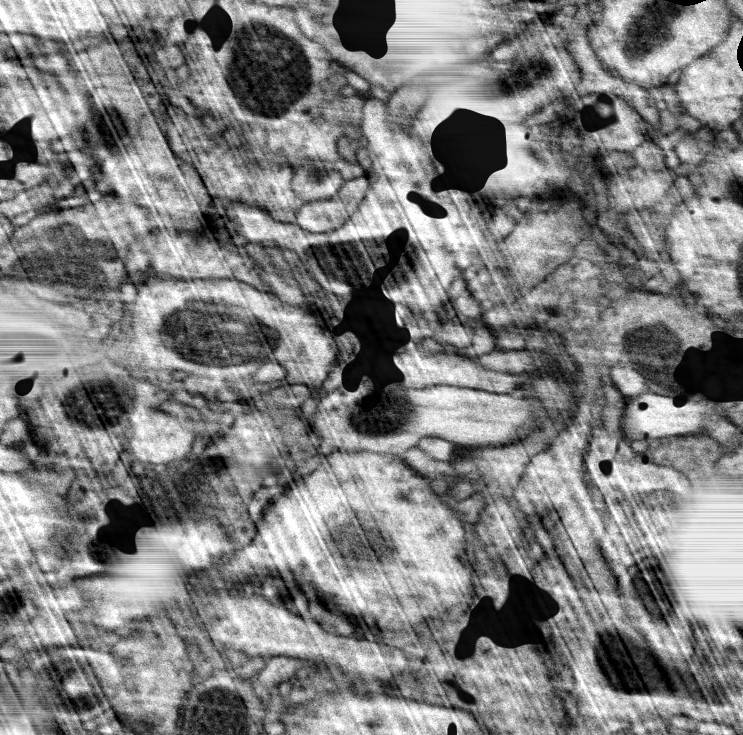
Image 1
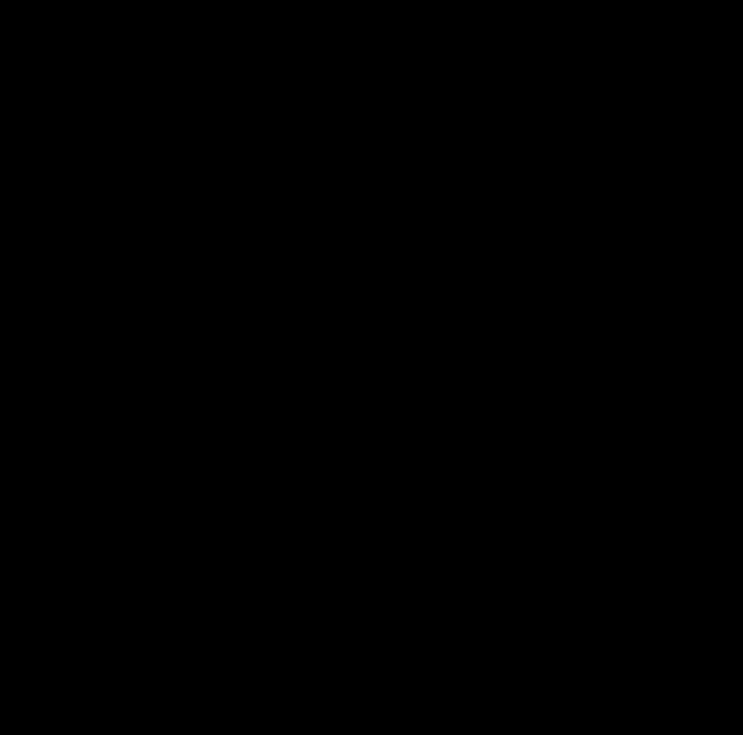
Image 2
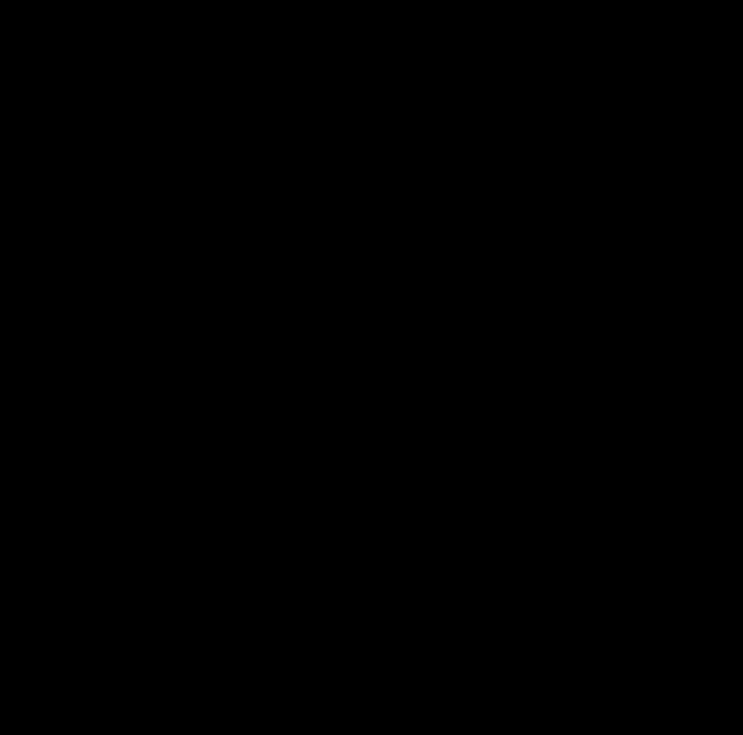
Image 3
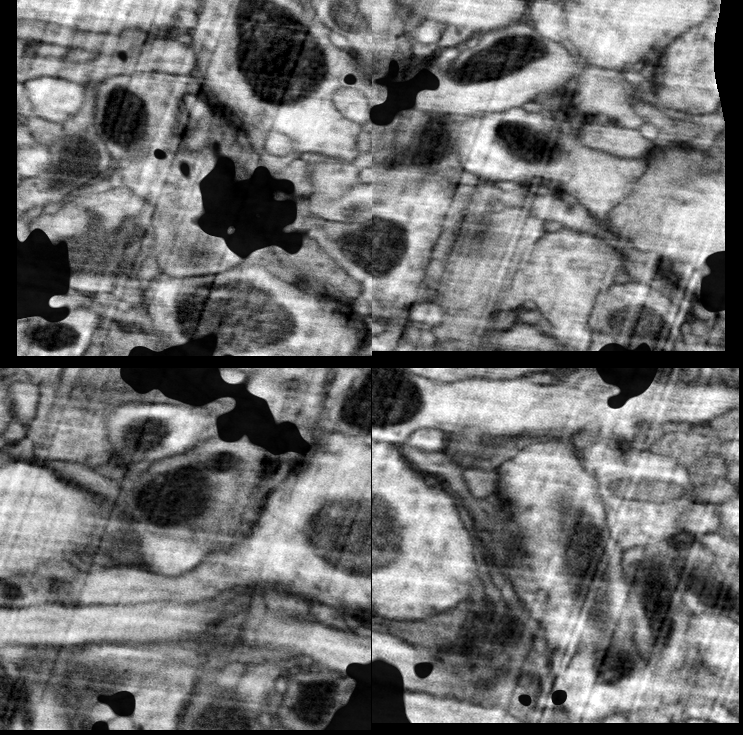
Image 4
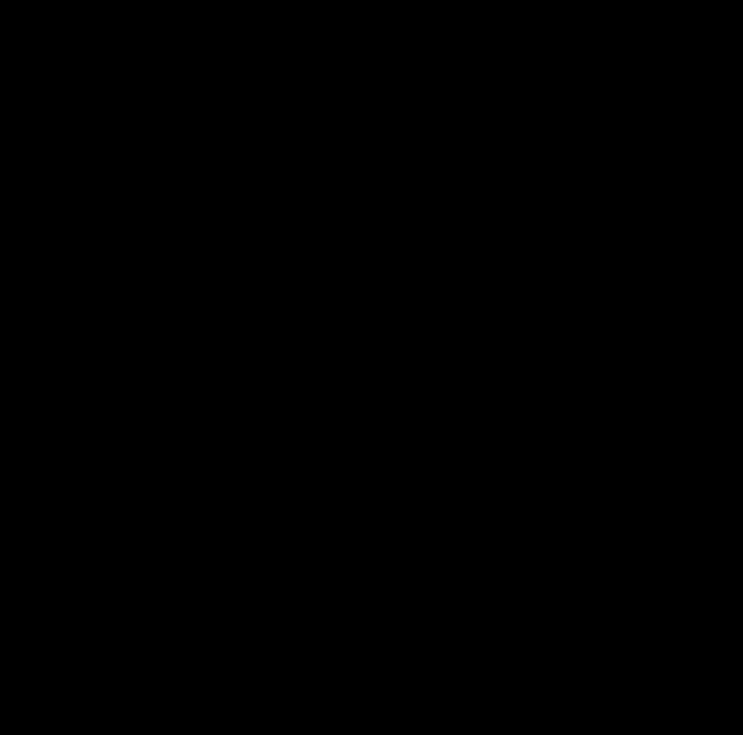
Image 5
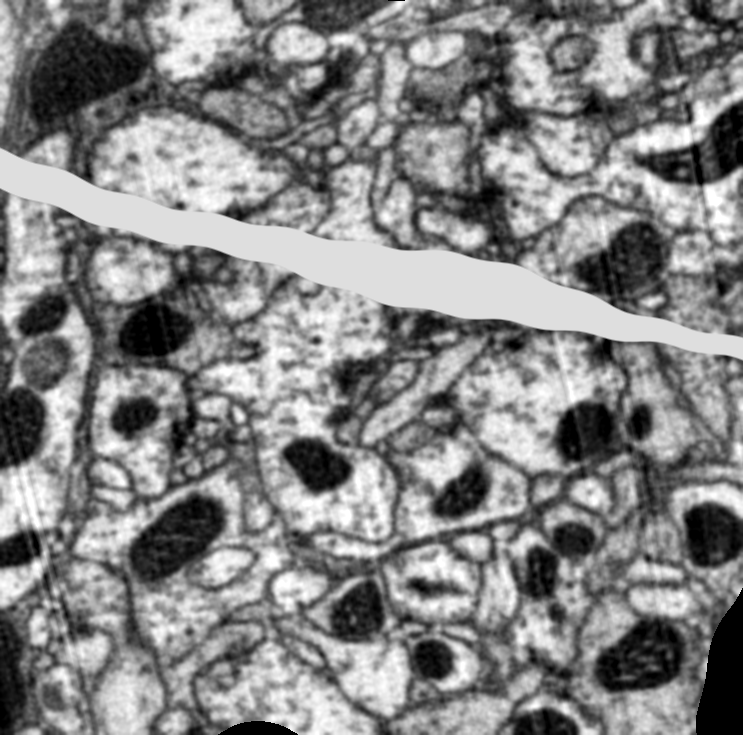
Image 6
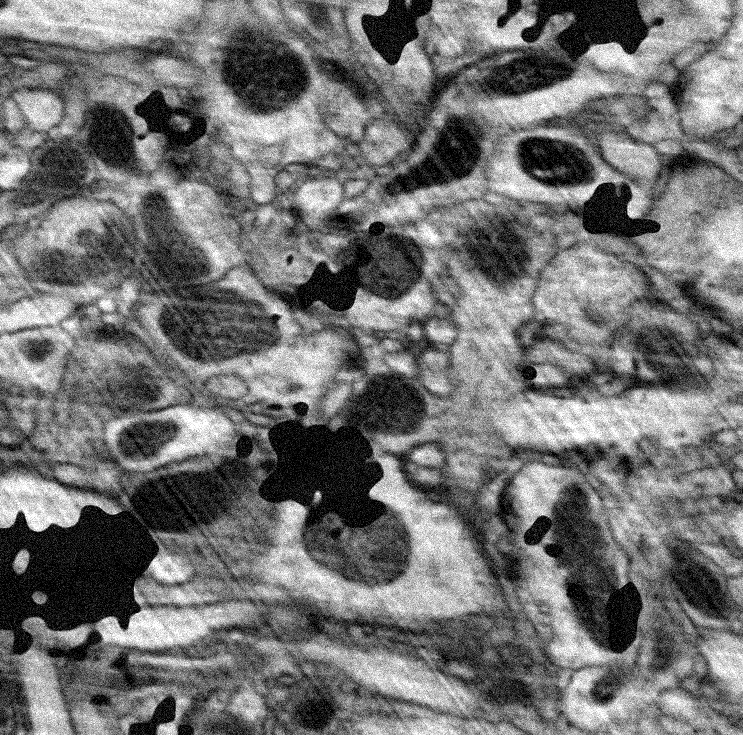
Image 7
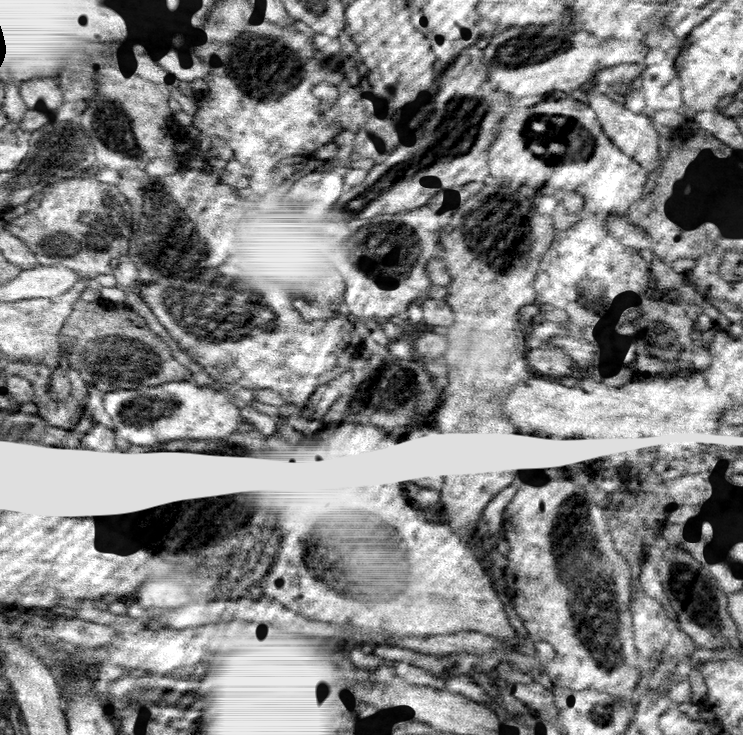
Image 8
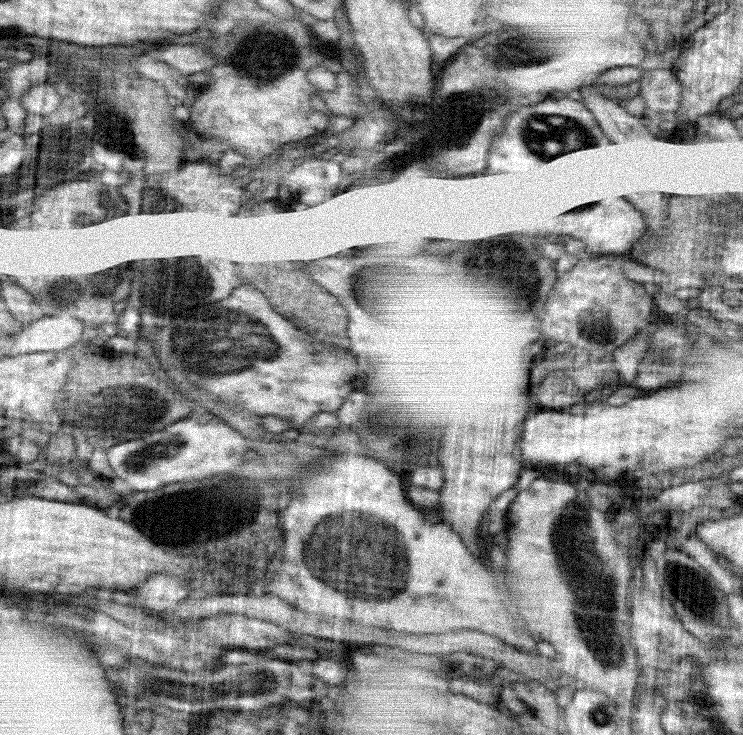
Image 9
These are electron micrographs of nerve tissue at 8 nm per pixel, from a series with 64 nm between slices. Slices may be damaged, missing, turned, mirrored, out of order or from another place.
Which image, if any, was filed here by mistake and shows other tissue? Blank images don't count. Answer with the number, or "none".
6

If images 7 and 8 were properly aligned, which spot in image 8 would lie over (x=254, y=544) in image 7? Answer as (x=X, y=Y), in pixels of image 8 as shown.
(x=255, y=564)

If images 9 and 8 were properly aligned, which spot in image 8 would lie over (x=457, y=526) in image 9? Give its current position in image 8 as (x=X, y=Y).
(x=456, y=527)

